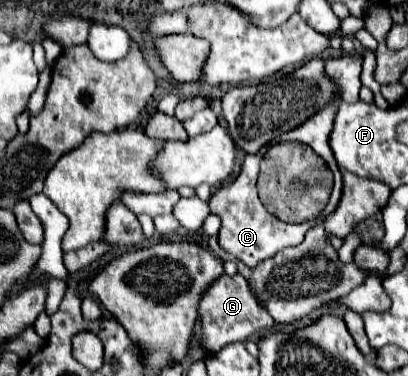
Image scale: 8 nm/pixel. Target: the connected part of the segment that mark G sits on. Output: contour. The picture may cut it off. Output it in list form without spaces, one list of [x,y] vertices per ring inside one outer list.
[[[236,274],[236,276],[220,276],[208,290],[206,296],[202,296],[200,304],[200,318],[202,318],[202,344],[204,348],[214,354],[222,346],[230,342],[242,342],[246,338],[252,338],[252,334],[260,334],[264,328],[272,326],[274,320],[270,314],[254,300],[252,292],[248,292],[246,280]]]

